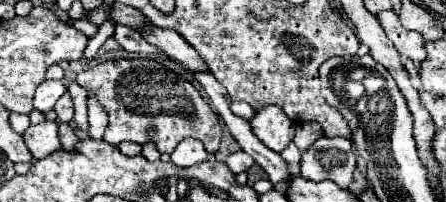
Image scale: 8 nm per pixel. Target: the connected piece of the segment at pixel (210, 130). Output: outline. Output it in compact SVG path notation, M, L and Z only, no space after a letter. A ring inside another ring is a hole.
M119 58L97 64L77 74L77 84L93 90L109 114L109 126L103 140L117 146L123 140L143 144L147 128L155 126L153 140L159 152L171 154L183 138L197 138L205 144L207 152L217 152L221 142L219 116L211 110L207 100L195 88L195 80L189 72L161 64L151 58Z

